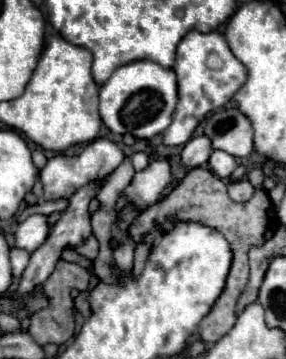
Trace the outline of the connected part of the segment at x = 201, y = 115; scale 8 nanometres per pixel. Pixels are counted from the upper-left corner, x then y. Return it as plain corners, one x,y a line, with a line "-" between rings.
196,29
186,33
186,37
180,41
176,49
174,71
178,75
180,101
176,105
172,125
162,135
166,145
184,145
192,139
194,129
200,125
202,119
206,119
208,113
224,107
234,97
234,93
246,83
248,75
246,67
232,55
222,33
200,33

